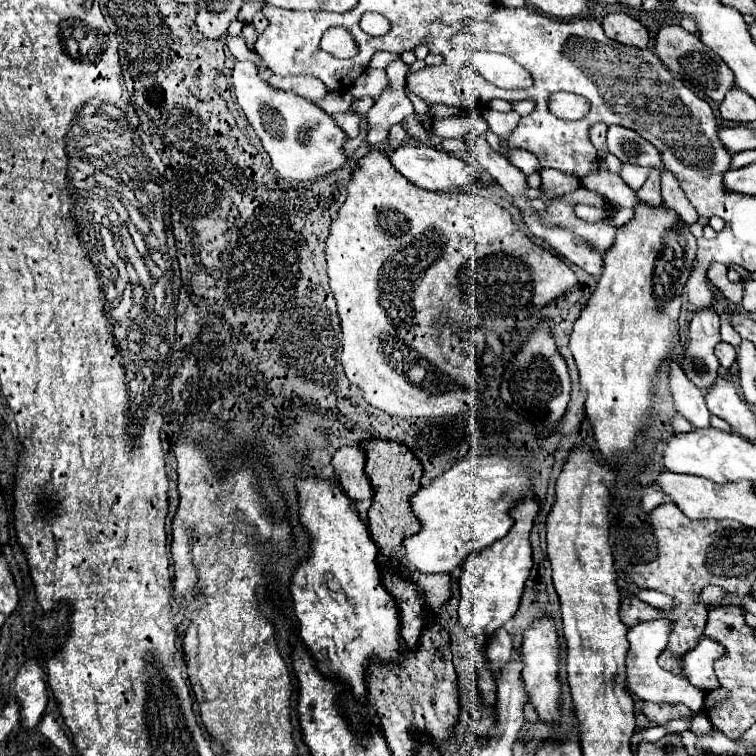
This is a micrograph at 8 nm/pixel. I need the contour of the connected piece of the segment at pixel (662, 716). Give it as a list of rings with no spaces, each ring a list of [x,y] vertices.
[[[645,703],[643,705],[645,715],[657,725],[663,725],[671,719],[689,719],[692,711],[683,705],[655,705],[655,703]]]

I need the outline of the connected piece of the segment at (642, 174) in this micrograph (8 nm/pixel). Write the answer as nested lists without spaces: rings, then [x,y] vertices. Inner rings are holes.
[[[623,164],[621,169],[621,177],[625,179],[625,183],[637,192],[645,183],[649,176],[649,168],[641,167],[635,164]]]

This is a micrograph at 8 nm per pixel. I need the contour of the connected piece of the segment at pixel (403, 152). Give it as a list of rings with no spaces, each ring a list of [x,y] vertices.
[[[403,145],[395,151],[389,153],[389,161],[391,165],[405,175],[413,185],[421,187],[421,189],[431,189],[431,191],[455,191],[455,189],[465,189],[469,185],[477,185],[477,171],[471,163],[467,163],[465,159],[459,159],[455,155],[449,155],[445,151],[441,151],[437,155],[435,147],[427,147],[427,145]]]

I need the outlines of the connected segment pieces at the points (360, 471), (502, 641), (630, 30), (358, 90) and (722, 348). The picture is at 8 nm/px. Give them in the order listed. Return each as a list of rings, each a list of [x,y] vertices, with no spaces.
[[[347,445],[337,449],[331,459],[341,489],[353,501],[363,501],[373,497],[371,481],[365,475],[365,461],[367,455],[361,447],[347,447]]]
[[[501,627],[501,631],[497,631],[497,635],[493,635],[489,647],[485,647],[485,655],[487,655],[487,659],[489,659],[497,669],[503,669],[503,667],[513,659],[513,653],[515,653],[513,639],[511,639],[511,635]]]
[[[609,13],[603,21],[603,31],[607,37],[615,39],[617,43],[623,43],[623,45],[631,45],[631,47],[647,47],[649,45],[649,31],[647,27],[631,17],[629,13]]]
[[[367,69],[351,87],[349,87],[349,93],[353,97],[373,97],[377,99],[381,89],[385,89],[385,71],[383,69]]]
[[[721,341],[721,343],[715,347],[715,355],[717,355],[721,367],[725,367],[725,369],[729,369],[729,367],[735,363],[735,357],[737,357],[735,347],[729,345],[729,343],[725,343],[725,341]]]

